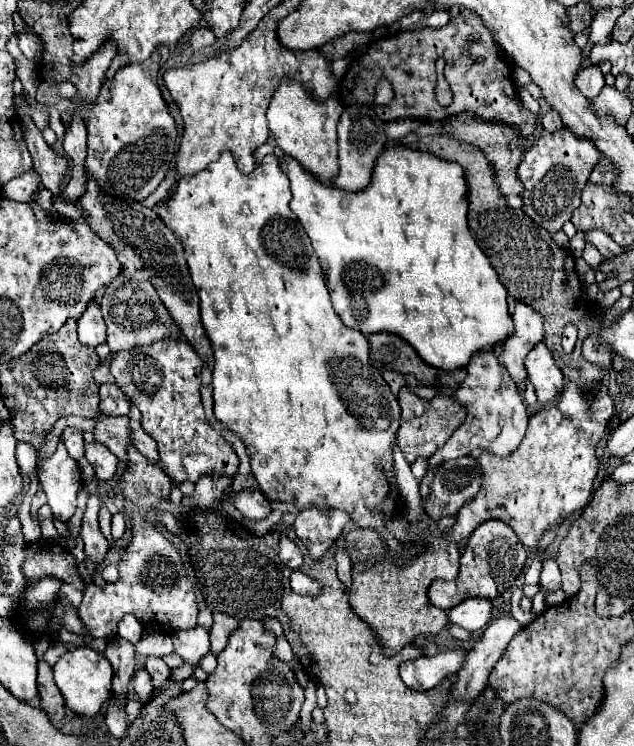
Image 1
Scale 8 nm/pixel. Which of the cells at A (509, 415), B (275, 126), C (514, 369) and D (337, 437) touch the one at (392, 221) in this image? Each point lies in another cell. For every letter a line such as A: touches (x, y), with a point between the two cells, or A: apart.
A: touches (480, 352)
B: touches (308, 171)
C: touches (513, 329)
D: touches (316, 254)

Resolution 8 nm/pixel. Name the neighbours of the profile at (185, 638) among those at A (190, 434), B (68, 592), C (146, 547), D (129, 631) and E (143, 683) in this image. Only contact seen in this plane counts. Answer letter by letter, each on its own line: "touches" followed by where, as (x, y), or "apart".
A: apart
B: apart
C: touches (184, 629)
D: apart
E: apart

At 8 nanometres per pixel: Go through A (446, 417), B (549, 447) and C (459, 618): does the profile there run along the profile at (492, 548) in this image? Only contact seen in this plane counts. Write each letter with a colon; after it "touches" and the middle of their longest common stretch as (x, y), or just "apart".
A: apart
B: touches (504, 523)
C: touches (471, 597)

